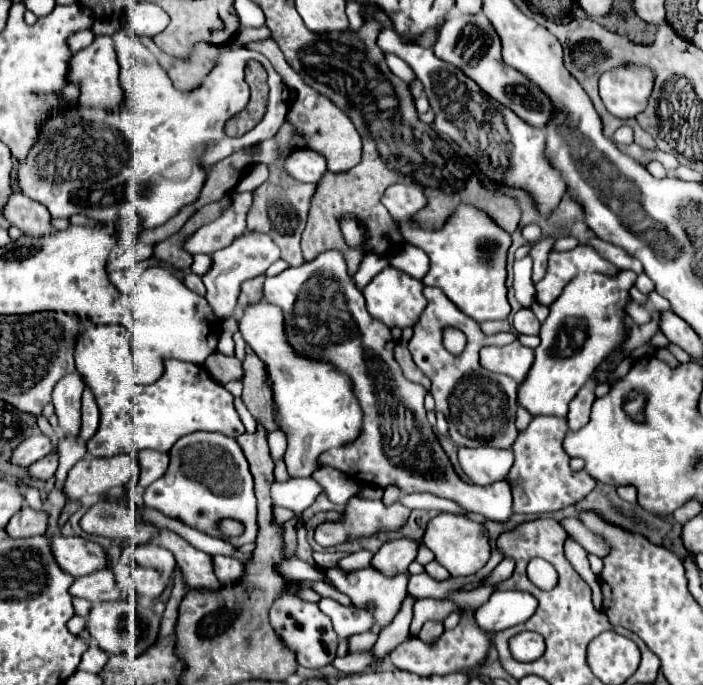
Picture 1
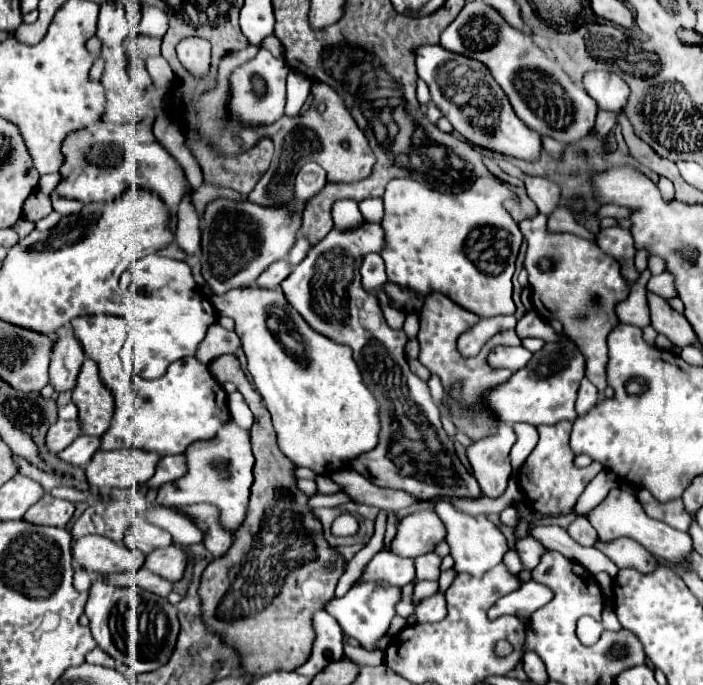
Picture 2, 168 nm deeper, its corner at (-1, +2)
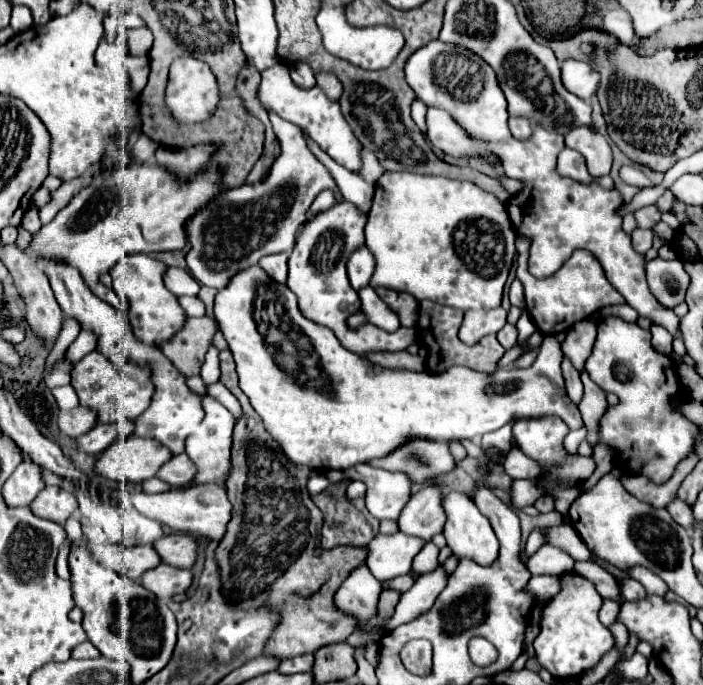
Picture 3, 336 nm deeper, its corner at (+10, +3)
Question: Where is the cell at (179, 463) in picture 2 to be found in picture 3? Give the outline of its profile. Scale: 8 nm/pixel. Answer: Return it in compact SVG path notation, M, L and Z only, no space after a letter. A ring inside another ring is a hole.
M182 453L182 455L174 455L170 461L166 461L160 467L160 473L156 473L156 477L170 483L172 487L180 487L180 485L186 485L194 477L194 473L196 473L196 469L194 469L192 461L188 459L186 453Z

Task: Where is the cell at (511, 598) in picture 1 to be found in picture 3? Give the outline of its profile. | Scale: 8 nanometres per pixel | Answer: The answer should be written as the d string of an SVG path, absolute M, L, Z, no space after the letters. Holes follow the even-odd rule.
M538 575L532 577L524 589L524 593L532 593L534 597L534 607L542 605L544 601L548 601L550 597L554 597L560 591L560 577L552 577L552 575Z

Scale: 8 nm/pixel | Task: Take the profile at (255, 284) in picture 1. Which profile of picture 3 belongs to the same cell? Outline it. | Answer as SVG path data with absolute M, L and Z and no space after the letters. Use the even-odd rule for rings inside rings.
M276 253L276 255L266 255L258 261L258 265L276 281L276 283L286 283L286 261L288 253Z

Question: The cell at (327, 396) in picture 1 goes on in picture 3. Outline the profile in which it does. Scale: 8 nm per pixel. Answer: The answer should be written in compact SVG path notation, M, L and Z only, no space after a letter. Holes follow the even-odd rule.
M252 267L234 275L232 281L216 295L214 317L218 321L220 331L224 333L228 341L228 347L232 349L236 371L240 377L240 389L248 395L254 411L262 417L264 429L268 429L268 433L284 449L286 457L292 463L308 465L310 469L316 469L316 471L326 471L326 469L344 471L358 463L366 463L368 459L376 459L376 457L384 457L392 453L392 449L396 449L410 437L424 437L432 441L480 439L484 433L496 431L514 419L532 419L532 417L544 417L544 415L560 417L570 429L578 429L584 425L578 407L570 399L564 399L566 389L564 389L564 377L562 377L562 367L560 367L564 355L560 351L560 345L542 343L538 347L536 361L528 369L498 369L492 375L478 373L468 367L450 367L444 373L392 371L380 365L378 367L368 365L358 355L344 349L328 327L316 325L300 313L296 297L286 285L278 285L276 289L282 295L284 309L292 325L296 325L296 329L300 329L308 337L308 341L312 341L312 345L316 345L316 353L320 353L320 365L324 365L324 369L310 369L314 385L306 381L306 377L304 381L298 381L296 385L292 385L292 381L288 381L288 373L284 373L284 369L276 369L276 361L272 361L272 353L264 349L264 337L260 335L258 325L254 321L252 301L256 299L258 287L266 281L270 279L260 267Z

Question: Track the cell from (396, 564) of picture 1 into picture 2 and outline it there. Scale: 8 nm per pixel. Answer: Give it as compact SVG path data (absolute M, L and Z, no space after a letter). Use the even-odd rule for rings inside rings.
M433 508L417 510L399 522L391 550L405 558L417 558L431 552L441 540L445 540L445 534L445 524Z

